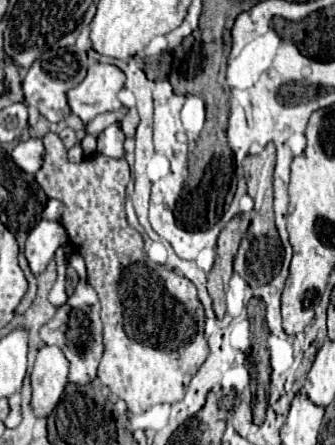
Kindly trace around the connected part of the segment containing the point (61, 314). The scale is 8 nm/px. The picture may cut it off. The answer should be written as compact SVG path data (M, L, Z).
M81 281L75 289L75 293L69 297L69 301L57 309L55 317L41 329L41 339L47 345L57 345L67 361L71 363L69 367L69 381L77 385L87 385L91 379L97 375L97 365L103 355L103 335L101 335L101 319L99 319L99 299L95 289Z

